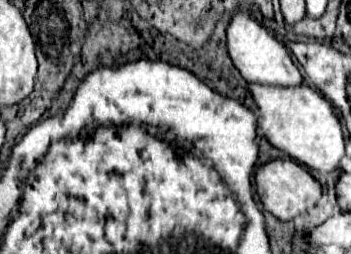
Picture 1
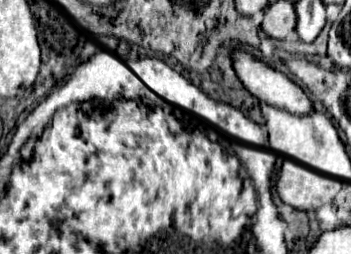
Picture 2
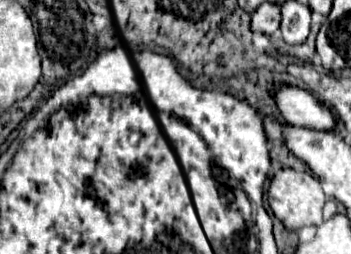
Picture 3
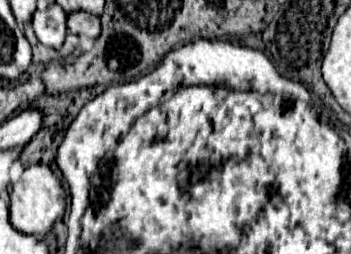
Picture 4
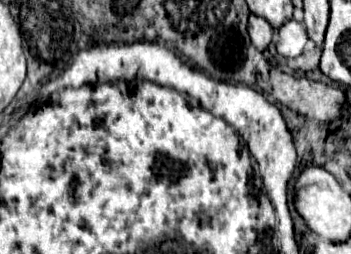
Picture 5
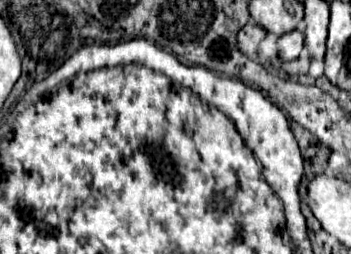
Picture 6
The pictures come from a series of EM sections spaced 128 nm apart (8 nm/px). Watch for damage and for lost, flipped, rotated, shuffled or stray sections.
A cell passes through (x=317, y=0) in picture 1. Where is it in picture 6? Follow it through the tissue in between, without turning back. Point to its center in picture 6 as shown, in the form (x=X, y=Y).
(x=289, y=44)

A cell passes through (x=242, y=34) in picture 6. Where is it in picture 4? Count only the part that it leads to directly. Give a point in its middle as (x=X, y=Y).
(x=82, y=23)

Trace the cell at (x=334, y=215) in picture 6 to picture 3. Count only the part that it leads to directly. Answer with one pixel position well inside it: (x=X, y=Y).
(x=296, y=199)

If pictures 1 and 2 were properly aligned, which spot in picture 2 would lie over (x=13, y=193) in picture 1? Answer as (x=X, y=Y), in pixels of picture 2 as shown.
(x=15, y=183)

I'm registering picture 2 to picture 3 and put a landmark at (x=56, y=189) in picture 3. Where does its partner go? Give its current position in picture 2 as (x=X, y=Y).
(x=53, y=181)

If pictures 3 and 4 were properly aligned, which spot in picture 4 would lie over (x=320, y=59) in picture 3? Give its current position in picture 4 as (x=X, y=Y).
(x=22, y=56)

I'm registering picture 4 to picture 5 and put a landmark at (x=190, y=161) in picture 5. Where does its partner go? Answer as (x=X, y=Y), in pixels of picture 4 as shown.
(x=164, y=158)

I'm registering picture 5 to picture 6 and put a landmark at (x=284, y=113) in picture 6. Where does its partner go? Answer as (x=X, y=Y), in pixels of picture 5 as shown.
(x=287, y=112)

